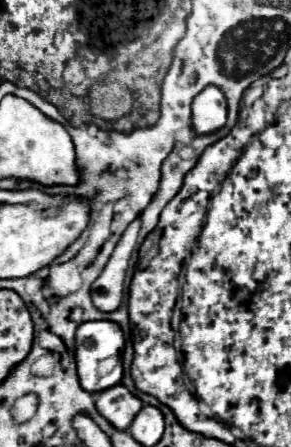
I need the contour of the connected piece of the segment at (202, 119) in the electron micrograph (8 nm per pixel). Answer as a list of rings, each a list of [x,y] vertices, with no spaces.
[[[207,86],[191,104],[193,130],[197,134],[209,134],[225,126],[227,122],[227,98],[217,86]]]

